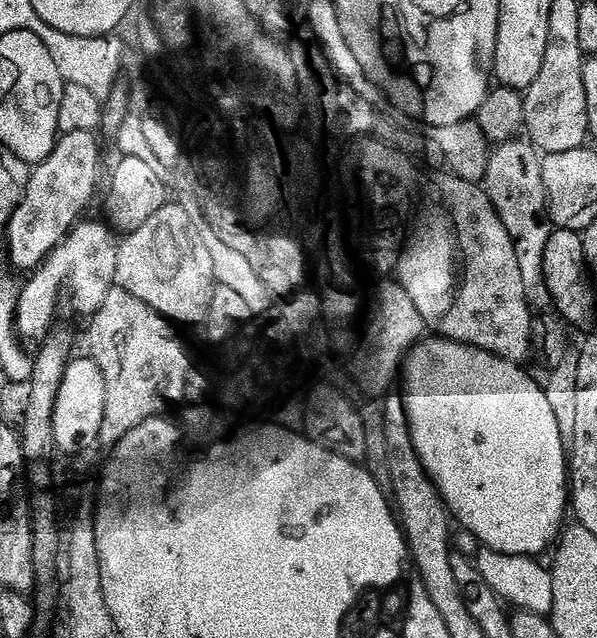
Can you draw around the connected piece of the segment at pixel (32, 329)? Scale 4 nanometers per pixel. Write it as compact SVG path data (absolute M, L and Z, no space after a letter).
M77 223L44 263L27 277L20 288L20 301L16 303L16 330L25 341L39 342L52 331L56 320L56 307L60 295L68 292L72 308L91 318L106 300L114 280L120 244L115 231L107 223Z

